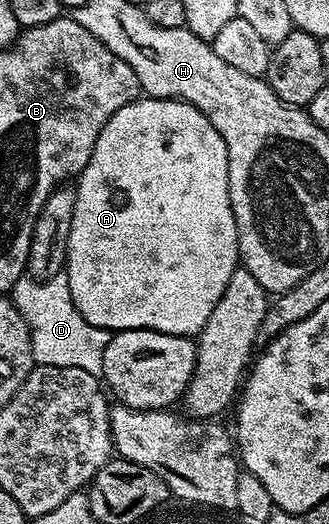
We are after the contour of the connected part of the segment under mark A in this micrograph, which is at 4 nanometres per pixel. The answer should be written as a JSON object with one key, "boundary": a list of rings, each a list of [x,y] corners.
{"boundary":[[[138,98],[106,121],[75,189],[66,274],[78,313],[109,333],[146,329],[199,336],[238,266],[222,133],[197,107],[181,99]]]}

